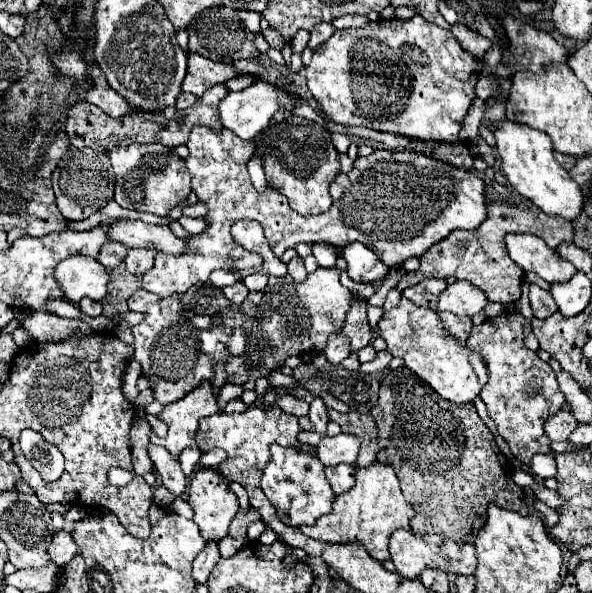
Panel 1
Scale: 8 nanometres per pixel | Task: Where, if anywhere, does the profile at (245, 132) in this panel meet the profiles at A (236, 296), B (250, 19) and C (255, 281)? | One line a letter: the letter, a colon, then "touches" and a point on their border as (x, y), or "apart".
A: apart
B: apart
C: apart

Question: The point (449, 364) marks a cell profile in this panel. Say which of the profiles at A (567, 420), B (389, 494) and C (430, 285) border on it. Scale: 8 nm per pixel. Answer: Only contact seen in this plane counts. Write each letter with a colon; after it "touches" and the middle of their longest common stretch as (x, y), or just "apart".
A: apart
B: apart
C: touches (417, 304)

